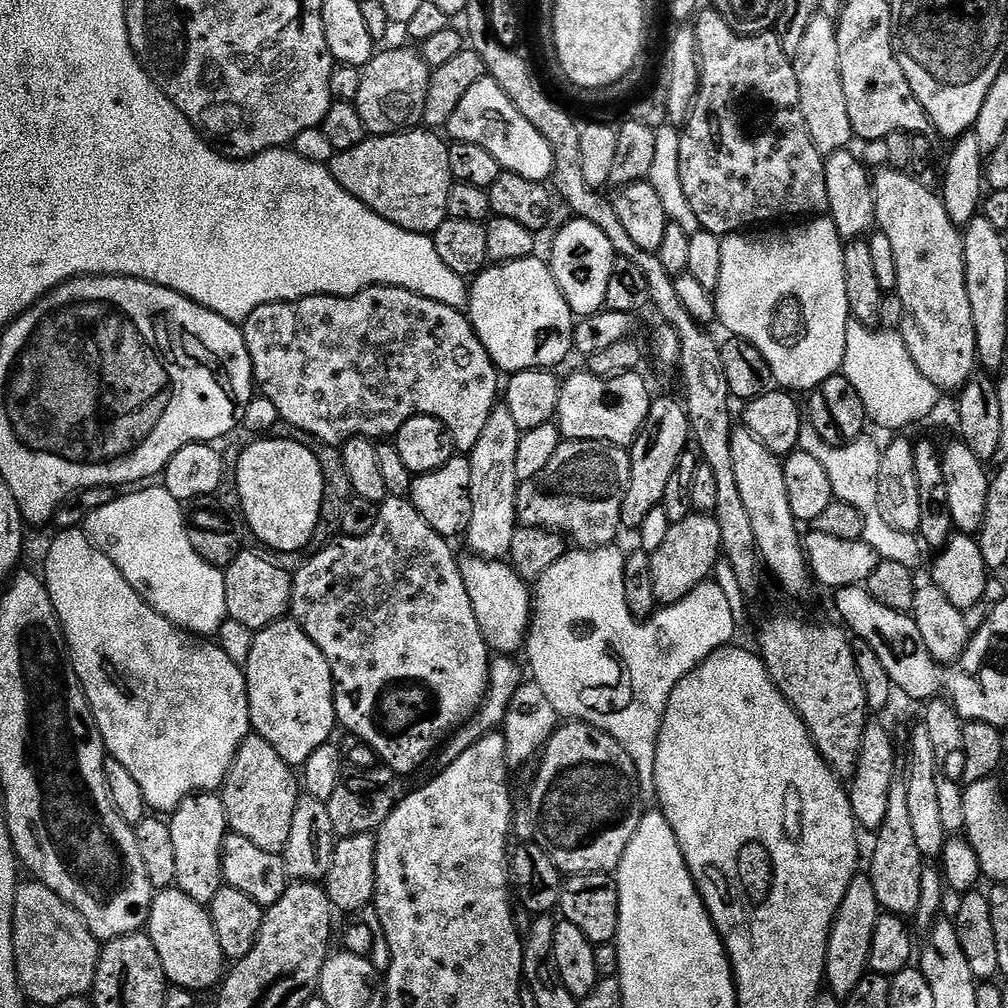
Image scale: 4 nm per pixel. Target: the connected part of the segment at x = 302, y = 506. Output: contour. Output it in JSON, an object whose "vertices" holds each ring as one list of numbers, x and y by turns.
{"vertices":[[263,438,256,440,236,464,239,511,247,531,276,552,300,552,312,540,324,516,322,460,309,446]]}

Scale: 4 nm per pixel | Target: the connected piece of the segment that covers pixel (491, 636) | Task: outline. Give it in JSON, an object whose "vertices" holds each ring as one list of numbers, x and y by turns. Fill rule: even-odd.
{"vertices":[[475,554,461,555,460,573,466,582,466,594,470,594,470,602,474,610,474,618,478,618,478,626,484,635,484,641,487,642,489,649,496,654,516,654,520,648,525,647,526,641,530,635,530,625,534,620,534,596,530,591,529,585,516,572,511,563,503,559,486,560,483,556]]}

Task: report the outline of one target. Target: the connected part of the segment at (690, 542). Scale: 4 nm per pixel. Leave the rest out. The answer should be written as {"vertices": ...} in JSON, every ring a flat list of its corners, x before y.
{"vertices":[[693,512,676,524,671,523,668,534,660,548,651,553,650,580,655,596,660,604,677,604,692,593,700,584,705,583,718,560,723,548,721,530,715,515]]}

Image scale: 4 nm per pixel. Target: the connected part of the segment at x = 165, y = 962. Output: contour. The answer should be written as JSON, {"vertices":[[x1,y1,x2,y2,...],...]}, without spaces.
{"vertices":[[173,886,155,893,146,934,154,942,158,958,162,958,162,968,168,976,169,985,200,994,203,988,215,989,224,980,226,957,214,930,212,913,180,888]]}

